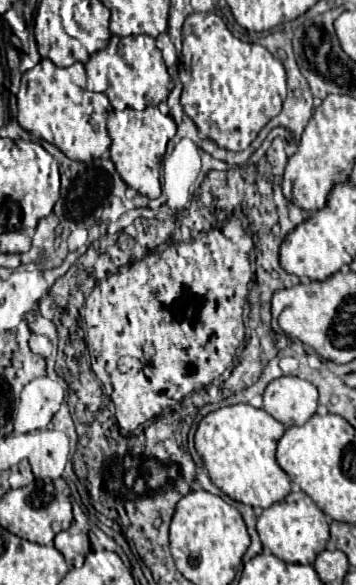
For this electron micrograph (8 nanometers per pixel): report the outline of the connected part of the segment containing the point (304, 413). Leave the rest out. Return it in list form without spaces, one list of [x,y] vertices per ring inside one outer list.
[[[282,376],[272,380],[264,390],[264,410],[284,426],[300,426],[308,422],[318,408],[318,390],[298,378]]]

